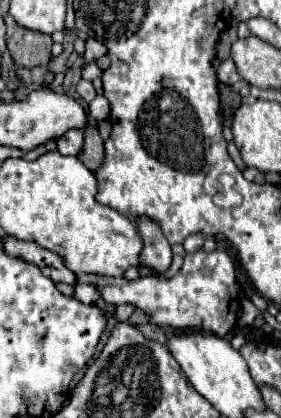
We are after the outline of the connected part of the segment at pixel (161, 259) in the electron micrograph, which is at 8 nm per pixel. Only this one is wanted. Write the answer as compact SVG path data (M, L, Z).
M136 217L134 223L140 229L140 237L144 239L144 249L140 257L142 265L148 265L158 273L164 273L172 263L172 251L170 243L162 235L160 225L148 217Z

